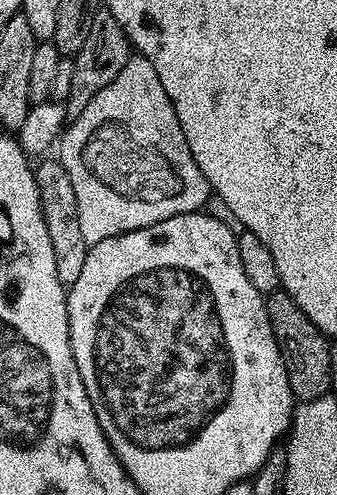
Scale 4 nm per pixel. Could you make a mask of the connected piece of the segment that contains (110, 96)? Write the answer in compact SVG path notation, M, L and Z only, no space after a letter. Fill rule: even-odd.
M133 55L129 57L126 67L118 71L118 75L86 103L82 115L71 118L59 142L58 160L66 167L66 175L70 175L70 183L74 187L74 195L78 198L78 224L82 226L82 239L86 239L89 247L102 243L102 239L110 239L114 235L122 235L130 231L138 231L142 227L150 227L154 223L162 223L162 219L170 219L174 215L186 215L203 210L210 198L210 186L206 175L194 163L194 155L190 155L190 143L186 143L186 135L182 135L182 123L178 123L178 115L174 111L174 102L166 95L166 87L162 87L162 79L158 79L158 71L154 71L154 63L150 59ZM106 119L120 119L130 125L130 133L134 133L136 141L144 145L156 145L170 159L188 159L188 185L196 185L188 197L176 197L170 201L158 201L152 209L142 209L142 201L138 199L138 191L134 187L134 179L94 179L84 169L80 161L82 145L88 135Z

